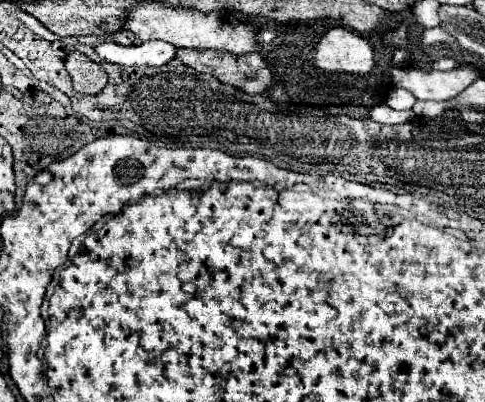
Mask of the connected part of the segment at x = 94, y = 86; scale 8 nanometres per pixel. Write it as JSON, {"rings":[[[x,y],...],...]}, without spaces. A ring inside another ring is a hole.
{"rings":[[[73,50],[65,60],[73,88],[83,94],[99,94],[107,84],[107,72],[101,64],[89,60],[83,52]]]}

